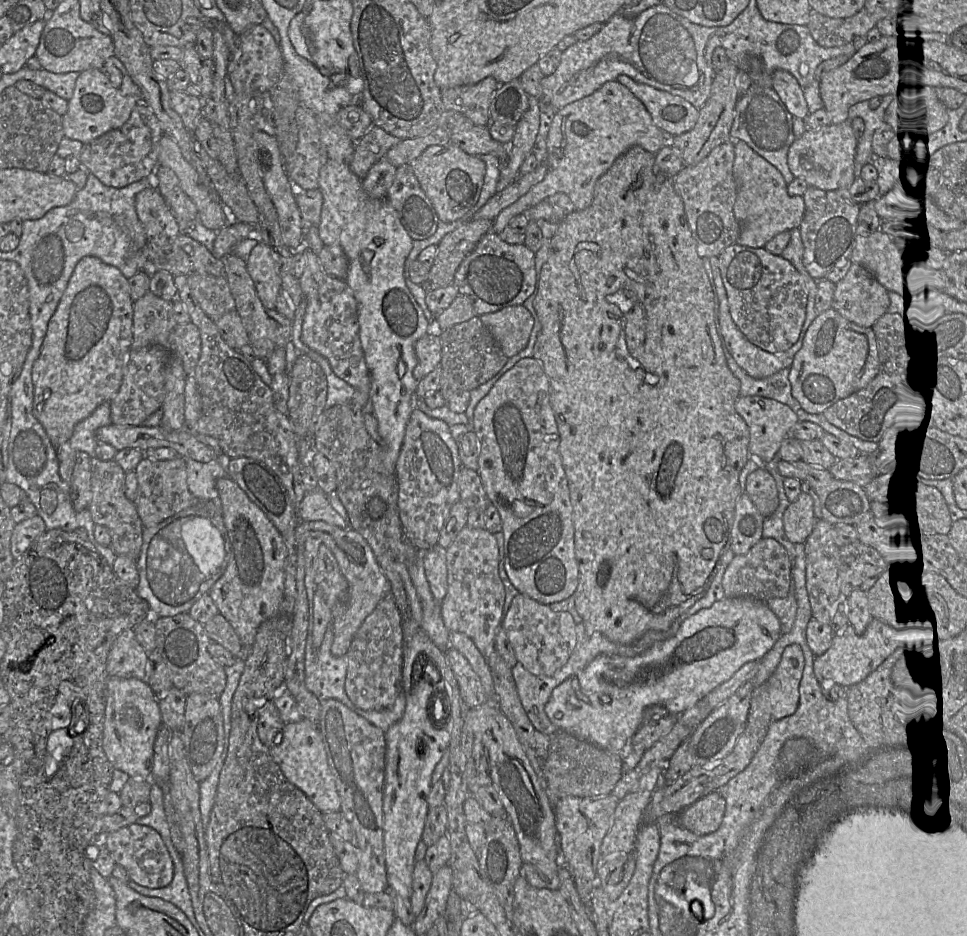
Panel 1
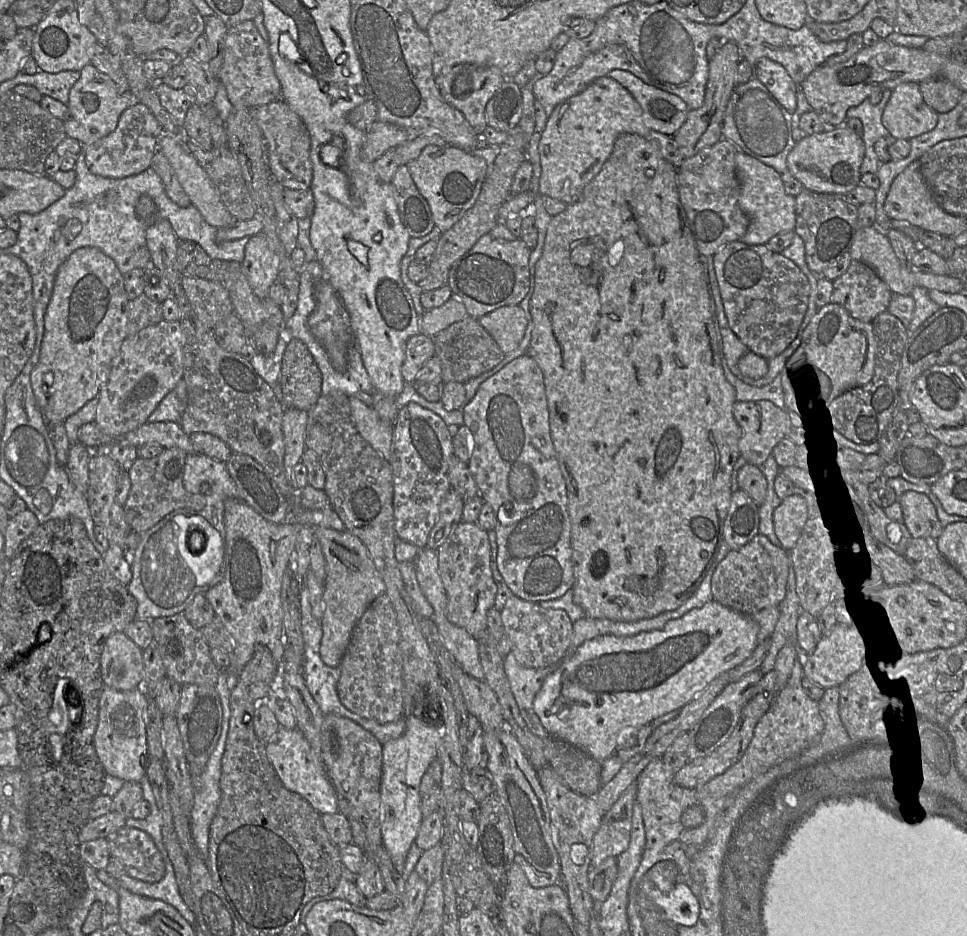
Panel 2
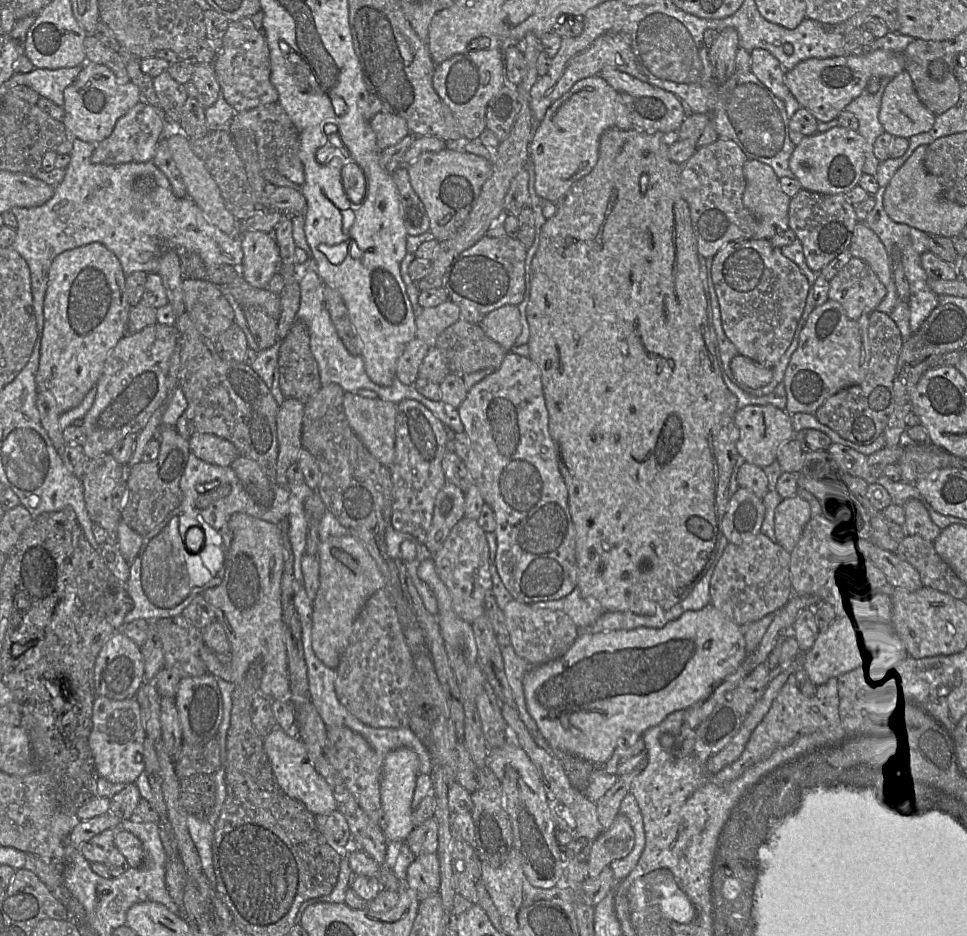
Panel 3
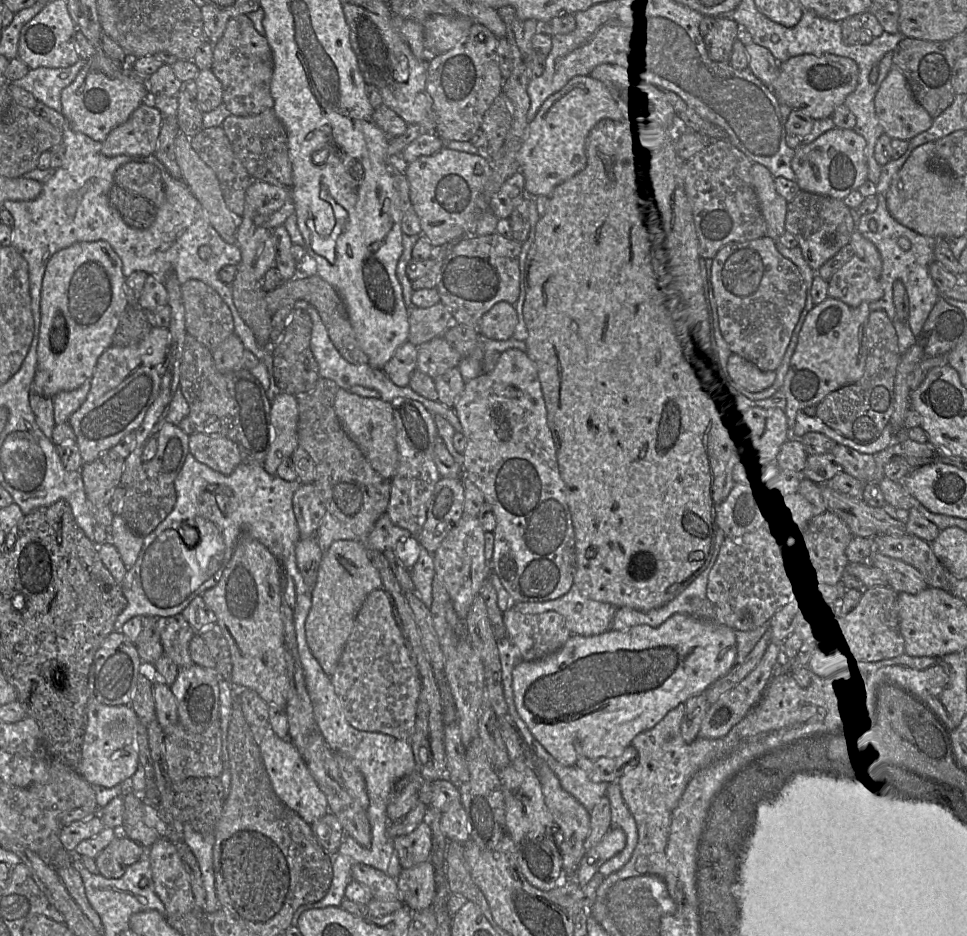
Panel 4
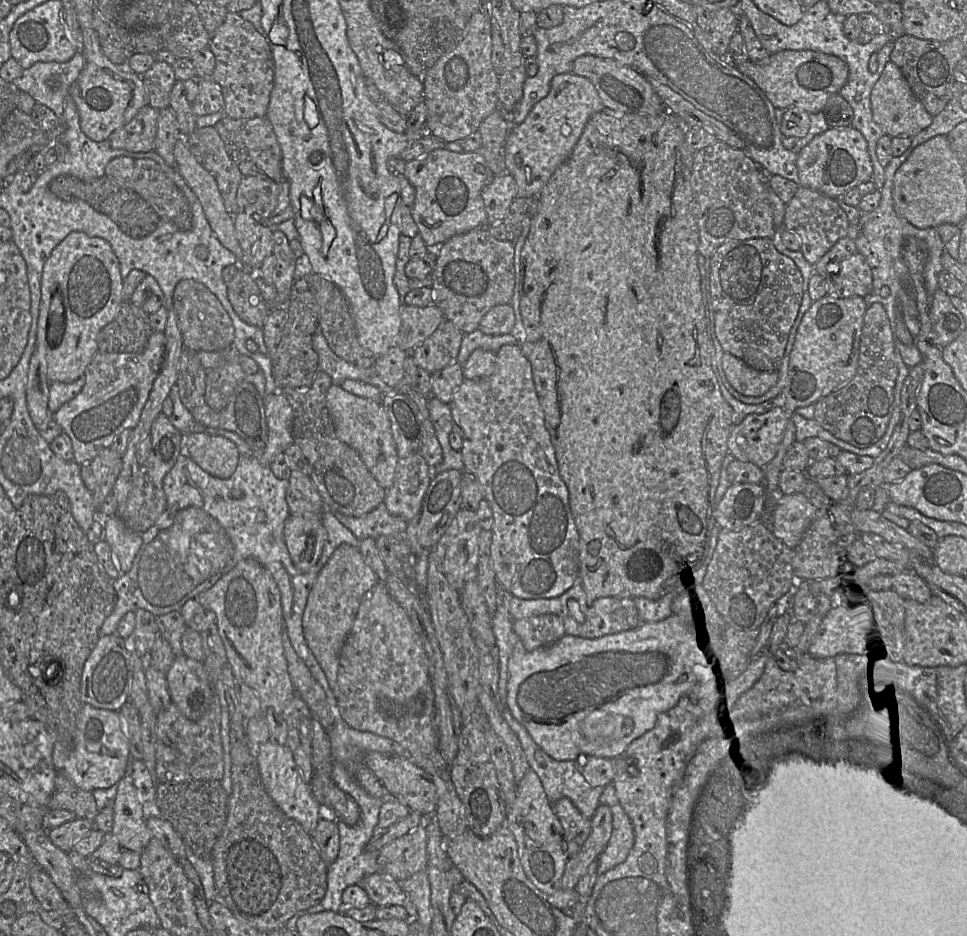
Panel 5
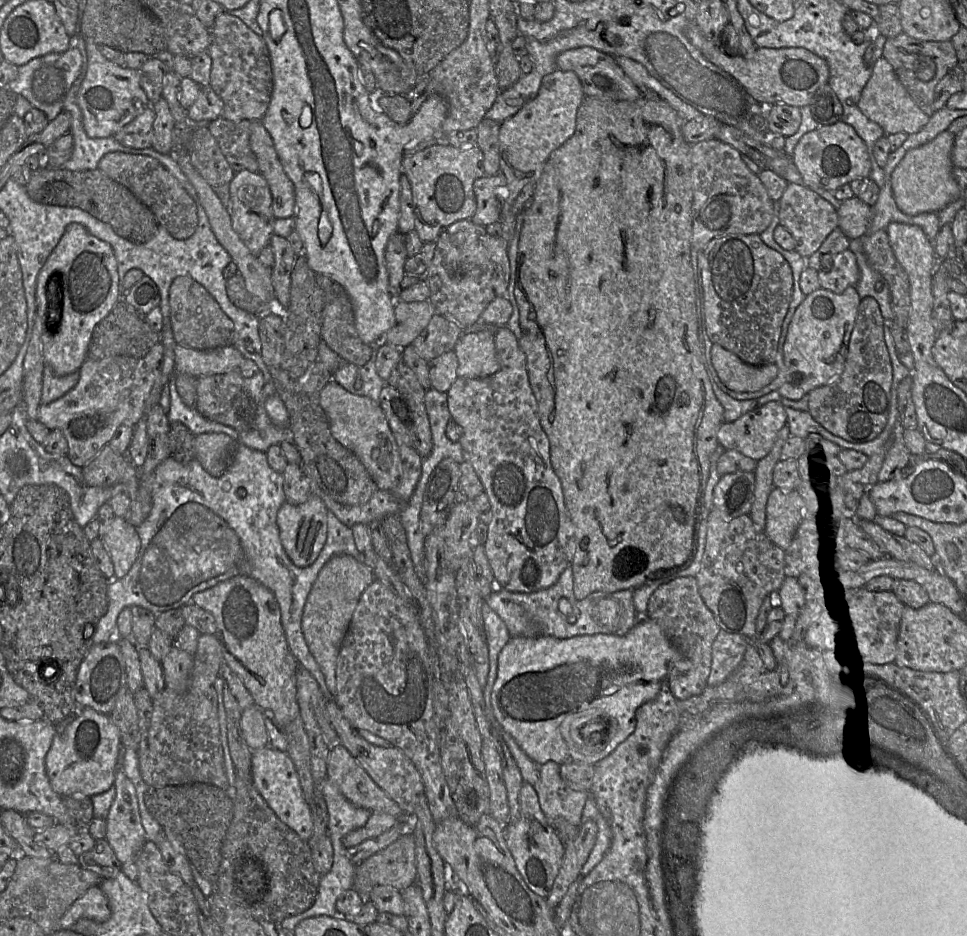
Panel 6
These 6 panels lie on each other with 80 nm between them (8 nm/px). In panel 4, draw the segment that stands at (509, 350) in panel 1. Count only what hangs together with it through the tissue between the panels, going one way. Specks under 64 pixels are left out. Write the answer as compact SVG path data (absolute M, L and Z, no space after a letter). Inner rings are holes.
M507 302L496 303L479 321L478 331L493 340L508 340L518 323L515 306Z

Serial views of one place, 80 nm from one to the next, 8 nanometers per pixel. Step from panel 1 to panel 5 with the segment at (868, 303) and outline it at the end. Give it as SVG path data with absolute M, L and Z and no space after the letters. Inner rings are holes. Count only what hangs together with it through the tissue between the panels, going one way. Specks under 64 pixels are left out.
M856 252L839 263L839 271L825 278L827 294L837 298L865 297L873 290L871 269Z

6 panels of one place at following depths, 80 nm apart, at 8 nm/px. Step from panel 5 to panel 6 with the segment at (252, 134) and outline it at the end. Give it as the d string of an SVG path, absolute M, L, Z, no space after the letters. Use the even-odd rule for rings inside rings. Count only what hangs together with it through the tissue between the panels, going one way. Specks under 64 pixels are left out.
M220 117L207 126L235 173L243 170L259 173L257 159L250 147L251 124L249 120L230 121Z

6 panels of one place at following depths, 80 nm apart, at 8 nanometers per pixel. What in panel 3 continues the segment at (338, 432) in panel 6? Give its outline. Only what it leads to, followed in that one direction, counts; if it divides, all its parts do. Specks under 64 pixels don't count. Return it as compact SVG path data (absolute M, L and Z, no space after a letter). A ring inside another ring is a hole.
M345 392L343 407L350 427L362 444L389 468L395 453L396 404Z

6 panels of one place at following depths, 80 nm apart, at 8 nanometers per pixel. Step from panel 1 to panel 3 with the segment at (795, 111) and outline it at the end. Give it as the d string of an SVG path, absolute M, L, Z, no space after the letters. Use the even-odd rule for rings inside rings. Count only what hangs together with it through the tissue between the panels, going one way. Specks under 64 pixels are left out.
M754 49L750 52L751 72L780 100L790 96L784 77L785 71L779 61L767 50Z

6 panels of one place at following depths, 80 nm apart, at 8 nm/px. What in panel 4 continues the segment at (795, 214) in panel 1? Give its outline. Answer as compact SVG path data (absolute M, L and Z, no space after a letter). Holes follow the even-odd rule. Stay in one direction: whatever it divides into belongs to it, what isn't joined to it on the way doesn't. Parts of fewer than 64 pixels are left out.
M752 163L750 174L766 223L766 237L777 240L785 230L785 219L788 202L778 194L774 177L761 164Z

